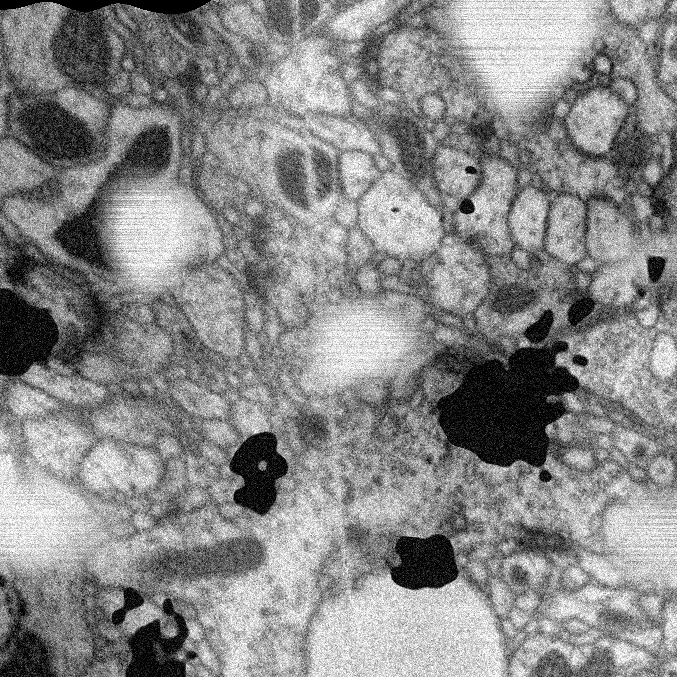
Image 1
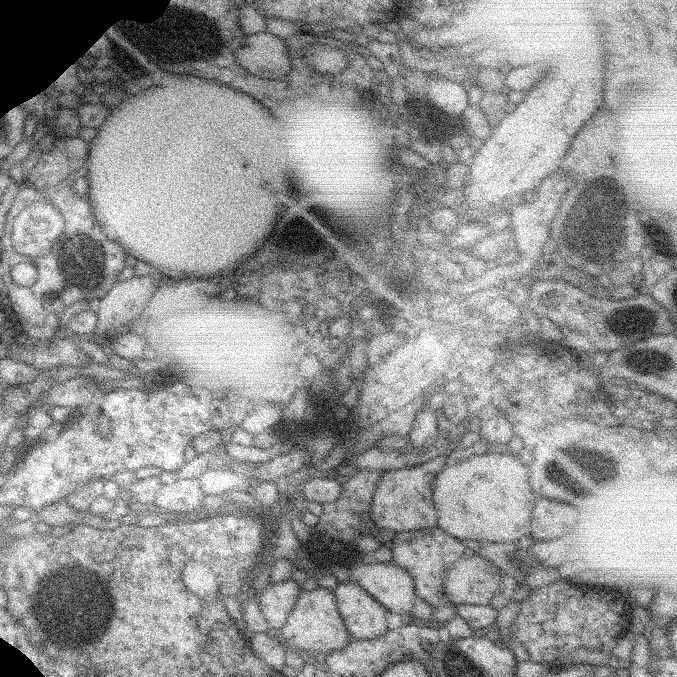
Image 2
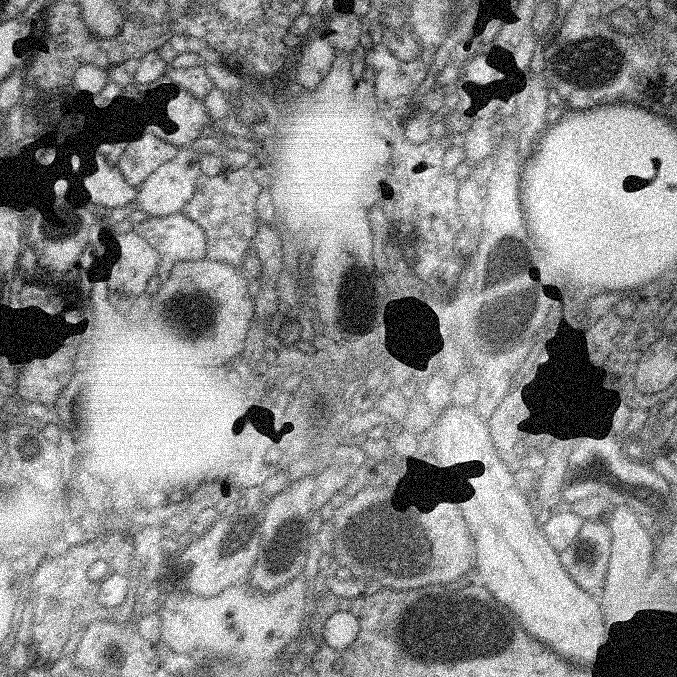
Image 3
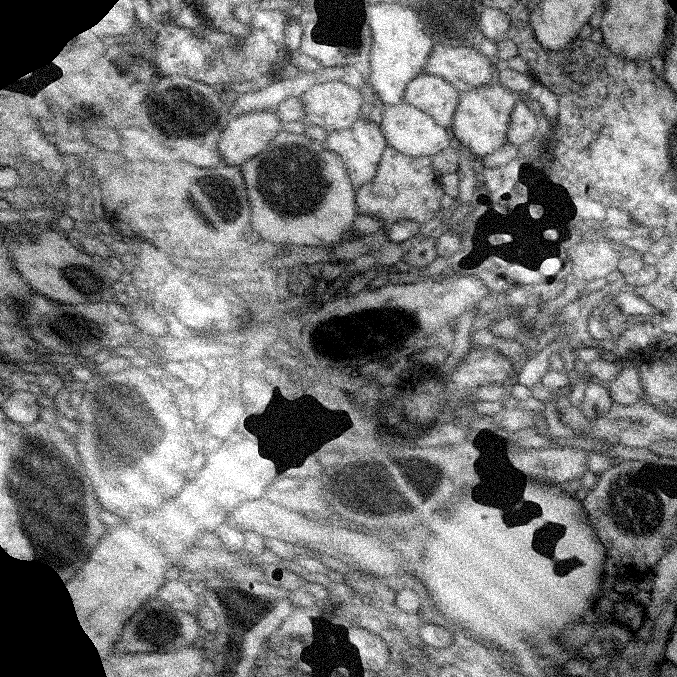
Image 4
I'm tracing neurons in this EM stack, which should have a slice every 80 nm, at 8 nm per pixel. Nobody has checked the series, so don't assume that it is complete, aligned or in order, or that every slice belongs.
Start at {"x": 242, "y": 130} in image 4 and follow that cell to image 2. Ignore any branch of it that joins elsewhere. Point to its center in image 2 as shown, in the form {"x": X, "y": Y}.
{"x": 548, "y": 520}

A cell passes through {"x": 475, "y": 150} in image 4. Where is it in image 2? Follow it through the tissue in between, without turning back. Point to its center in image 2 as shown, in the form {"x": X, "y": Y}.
{"x": 311, "y": 625}

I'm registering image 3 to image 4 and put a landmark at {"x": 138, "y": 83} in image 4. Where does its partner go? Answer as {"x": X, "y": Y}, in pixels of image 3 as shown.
{"x": 56, "y": 439}

